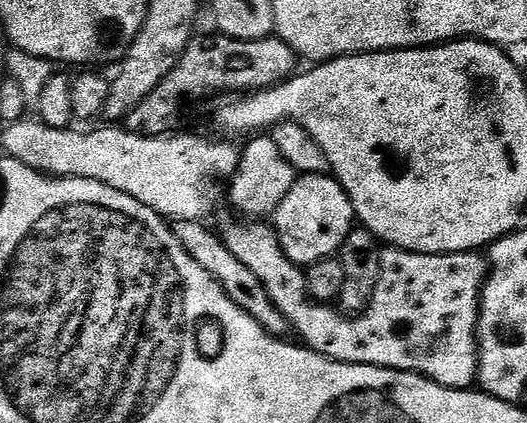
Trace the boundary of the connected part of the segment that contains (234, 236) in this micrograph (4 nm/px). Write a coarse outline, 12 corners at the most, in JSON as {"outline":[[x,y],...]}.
{"outline":[[268,223],[224,245],[291,332],[347,365],[470,389],[479,252],[384,249],[370,307],[308,296]]}

